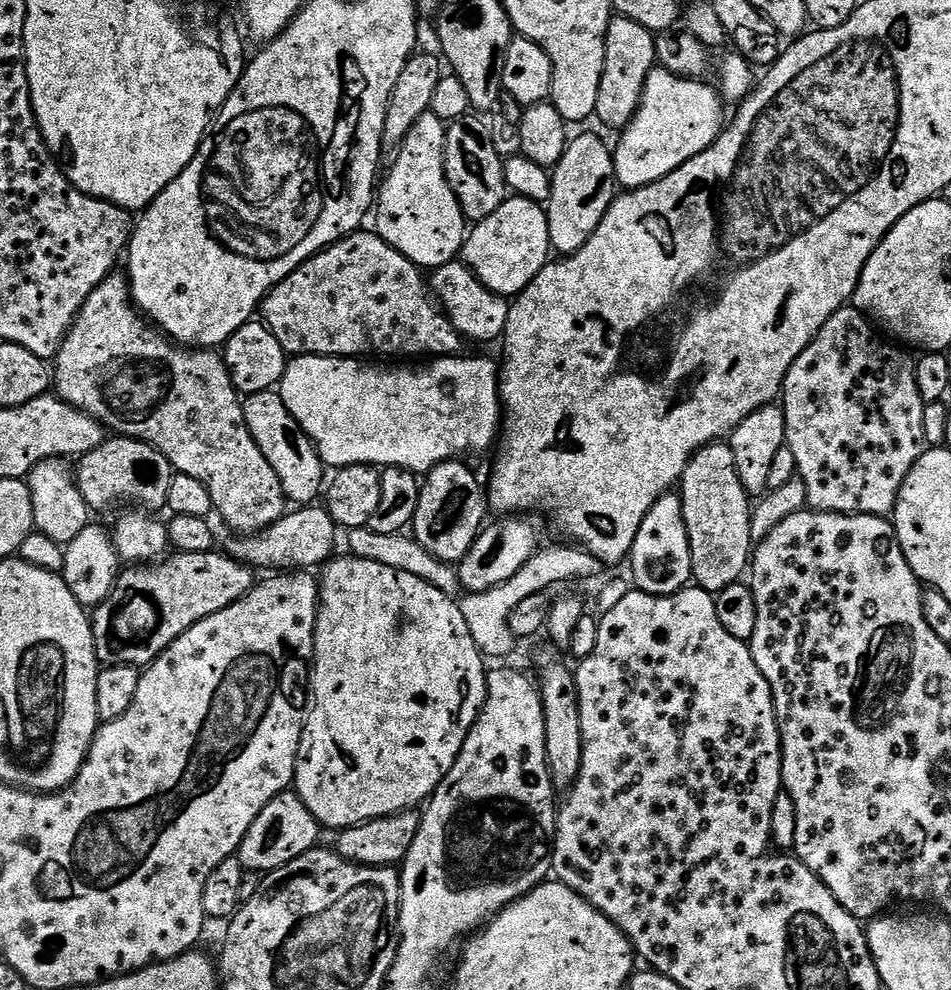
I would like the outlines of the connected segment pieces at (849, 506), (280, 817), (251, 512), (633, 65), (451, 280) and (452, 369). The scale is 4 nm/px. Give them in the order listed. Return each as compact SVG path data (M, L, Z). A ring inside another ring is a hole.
M845 306L828 319L826 326L822 326L822 330L818 330L818 334L810 342L810 346L806 346L806 350L802 350L802 354L798 354L794 366L790 366L790 370L786 374L782 389L782 407L786 418L786 447L794 450L798 478L806 486L809 509L817 512L845 512L848 516L891 517L896 511L896 499L902 490L902 482L906 482L906 474L910 474L914 462L918 462L918 458L922 458L922 454L926 450L922 430L925 403L922 394L918 394L916 360L908 357L903 352L903 350L905 351L903 347L897 346L895 343L887 344L887 342L892 343L873 327L864 313L854 306Z
M289 790L274 797L270 803L254 818L250 830L242 838L238 849L238 859L245 869L257 874L267 874L276 868L281 868L290 863L294 858L311 852L317 847L316 840L322 833L322 826L306 810L306 806L296 795Z
M116 270L113 271L111 276L107 276L90 294L90 298L86 298L82 310L76 315L76 321L72 324L72 329L66 334L54 361L54 392L70 406L90 414L99 424L104 425L109 433L116 436L127 436L129 440L141 440L143 444L154 446L172 463L176 472L190 474L190 478L198 478L198 482L202 482L202 486L206 486L206 490L210 490L213 509L224 515L225 522L238 532L236 534L260 532L284 517L286 497L282 490L282 482L278 478L278 474L274 474L274 466L270 466L270 462L266 462L266 454L262 454L262 450L258 450L258 442L254 442L254 438L246 426L242 396L232 385L232 379L228 373L228 367L224 364L223 355L212 350L197 350L181 346L169 340L163 332L157 330L151 323L146 322L145 317L132 303L128 277L123 271Z
M617 15L606 30L606 62L602 70L602 86L598 86L595 119L608 128L624 129L634 118L640 105L642 90L652 68L657 67L656 36L646 26Z
M457 258L446 262L446 266L435 268L430 276L430 292L437 301L442 302L443 315L447 316L465 341L488 344L503 337L510 307L509 297L494 294L494 290L482 286L463 259Z
M292 356L284 368L284 376L280 379L278 391L282 402L286 402L286 410L298 422L301 430L310 437L316 452L329 469L335 470L345 468L351 464L371 464L383 466L384 468L405 468L417 474L426 474L443 460L459 457L459 452L468 452L473 448L476 452L484 452L488 447L497 443L502 431L502 405L500 402L500 377L498 375L498 364L487 360L484 356L442 356L420 362L417 368L379 368L379 363L365 362L360 358L349 358L347 356Z

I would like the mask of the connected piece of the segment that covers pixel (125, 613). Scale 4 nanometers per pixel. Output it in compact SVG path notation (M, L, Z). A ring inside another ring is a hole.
M220 550L202 554L176 552L155 562L125 567L117 576L112 593L101 604L96 605L90 616L96 655L105 665L152 664L190 626L194 626L210 614L218 614L218 610L226 610L226 606L242 599L257 583L258 576L255 575L257 573L251 567L245 566L224 552L220 553Z

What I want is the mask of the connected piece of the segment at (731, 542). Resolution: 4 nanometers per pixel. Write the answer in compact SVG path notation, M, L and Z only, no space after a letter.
M713 442L699 448L678 482L678 495L686 518L686 534L690 538L695 587L713 594L726 590L726 586L737 583L743 577L740 575L749 571L754 551L753 505L738 478L731 447L724 442Z

